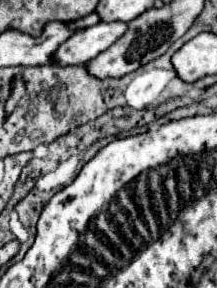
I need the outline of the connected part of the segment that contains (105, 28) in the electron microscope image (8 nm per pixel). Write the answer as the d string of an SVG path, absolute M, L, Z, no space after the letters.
M99 22L91 28L83 28L67 38L53 54L53 64L57 66L81 66L101 52L105 52L115 40L119 40L127 30L125 22Z

